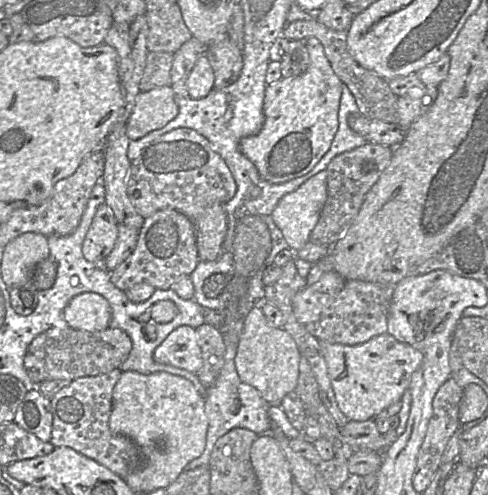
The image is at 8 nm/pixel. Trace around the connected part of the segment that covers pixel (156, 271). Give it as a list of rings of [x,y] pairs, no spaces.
[[[162,210],[144,219],[135,249],[111,271],[110,280],[122,291],[139,283],[166,290],[180,278],[189,276],[199,261],[193,222],[179,211]]]

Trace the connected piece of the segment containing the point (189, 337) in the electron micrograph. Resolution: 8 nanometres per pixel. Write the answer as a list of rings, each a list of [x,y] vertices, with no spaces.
[[[189,326],[177,327],[155,349],[153,359],[157,363],[197,374],[203,358],[195,329]]]

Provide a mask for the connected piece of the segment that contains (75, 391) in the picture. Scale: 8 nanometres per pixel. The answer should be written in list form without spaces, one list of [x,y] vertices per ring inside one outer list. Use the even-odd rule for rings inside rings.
[[[118,368],[105,374],[80,377],[71,381],[67,386],[56,393],[51,399],[53,424],[49,442],[55,448],[62,446],[72,448],[80,454],[95,460],[100,465],[108,468],[124,479],[140,466],[143,456],[141,450],[131,439],[120,434],[115,434],[111,432],[109,428],[113,389],[120,378],[121,372],[122,371]]]

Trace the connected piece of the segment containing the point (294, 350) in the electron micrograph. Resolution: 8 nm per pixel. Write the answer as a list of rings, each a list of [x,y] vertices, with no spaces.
[[[262,305],[253,307],[245,318],[234,363],[243,383],[254,387],[269,406],[280,405],[283,397],[296,387],[301,354],[288,332],[268,323]]]

